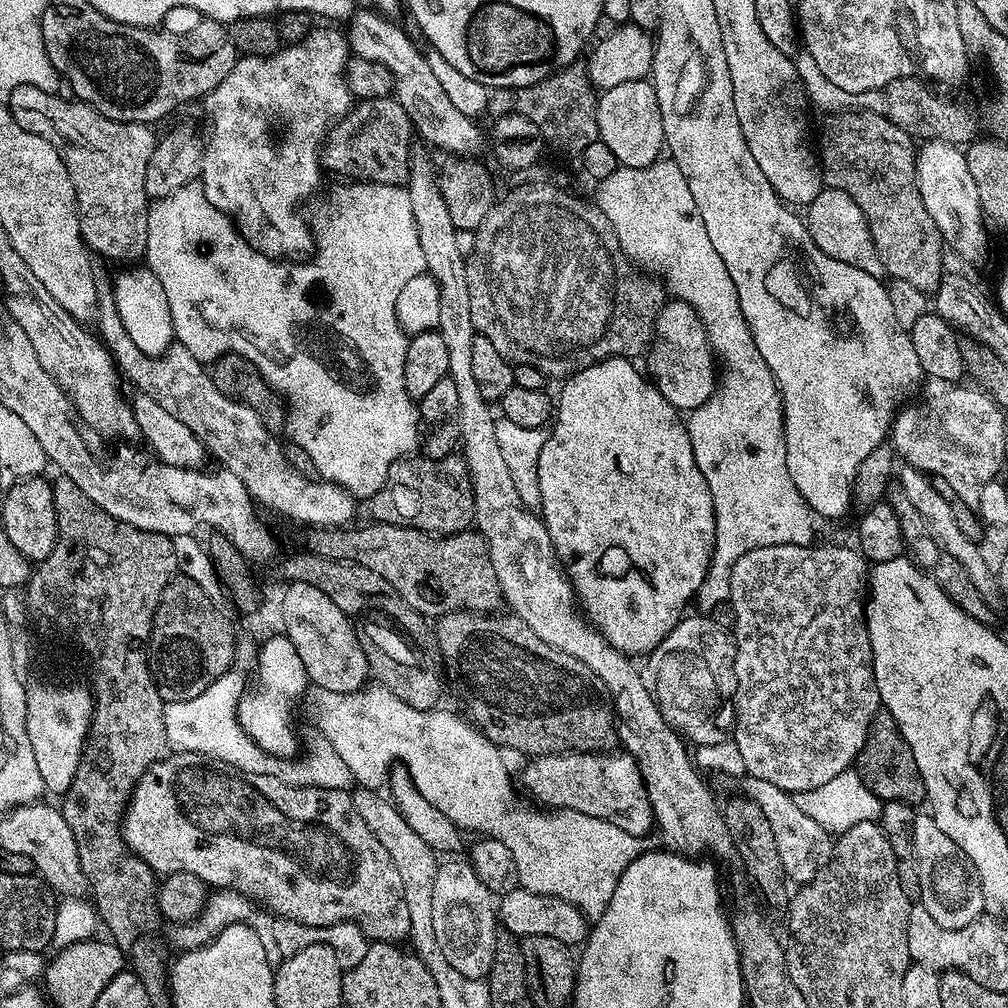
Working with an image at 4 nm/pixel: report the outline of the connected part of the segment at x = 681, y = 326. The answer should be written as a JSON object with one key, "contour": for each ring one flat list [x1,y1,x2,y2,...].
{"contour":[[669,299,655,318,655,352,646,358,647,375,662,398,670,402,670,406,681,413,691,413,693,408,705,404,716,392,718,361,712,351,712,344,708,341,704,324,694,306,690,306,685,300]]}

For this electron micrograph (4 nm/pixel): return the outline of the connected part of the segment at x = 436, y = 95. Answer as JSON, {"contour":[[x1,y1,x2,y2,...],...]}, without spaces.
{"contour":[[361,7,352,13,346,24,348,47,355,55,370,62,382,62,390,70,394,81,394,99,406,110,412,119,415,131,428,144,441,148,441,153,451,154,457,158,476,156,485,151,486,136,476,129,477,121,462,114,450,102,449,95,442,90,437,76,430,70,425,53,398,25,371,7]]}

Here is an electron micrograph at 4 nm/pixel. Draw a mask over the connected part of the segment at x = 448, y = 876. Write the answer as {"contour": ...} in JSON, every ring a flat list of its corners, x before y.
{"contour":[[448,858,436,869,434,878,434,938,446,954,446,962,466,974,466,978,475,980,487,977,498,931,498,904,492,892,482,886,482,878,472,869,467,859]]}

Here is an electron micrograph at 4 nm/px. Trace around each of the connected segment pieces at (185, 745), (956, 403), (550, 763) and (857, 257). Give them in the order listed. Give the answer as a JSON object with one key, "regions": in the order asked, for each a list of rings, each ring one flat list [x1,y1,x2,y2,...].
{"regions":[[[225,676,211,691,193,700,192,704,179,704,168,708,169,749,177,752,197,752,209,756,211,760,232,760,231,766,244,772,254,774,268,773,276,776,282,782,295,784,297,788,329,788,348,792,354,781,345,760,341,759,327,738,314,734,308,740,308,749,299,758,281,758,269,756,261,750,254,741,242,730,240,720,236,717,233,704,236,702,236,692,240,692,239,676]],[[960,386,945,387,948,388,945,392,940,392,937,396,922,401,921,404,909,403,901,407,890,425,890,443,897,457,905,465,918,468,931,477,946,478,946,482,950,482,950,490,958,494,963,504,975,506,982,486,997,479,996,471,999,470,1000,462,1004,458,1005,413,990,399,987,392,977,390,975,387,956,387]],[[623,750,611,752,551,752,549,756,538,756,527,761,524,768,524,788,537,800,537,805,548,810,574,810,578,814,590,814,590,818,602,818,614,822,618,830,641,838,653,831,654,817,648,791,644,788,644,776,636,759]],[[826,186,819,192,818,197,814,198,814,202,806,206,805,212,807,214,804,214,804,221,808,233,814,239,814,244,827,257,866,270,871,277,880,279,885,277,886,273,881,259,878,258,877,248,874,246,865,215,862,214,858,204,845,191]]]}

